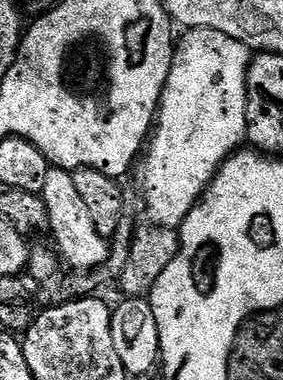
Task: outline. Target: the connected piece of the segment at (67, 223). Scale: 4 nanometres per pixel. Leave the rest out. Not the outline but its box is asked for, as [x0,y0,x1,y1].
[42,167,109,273]

